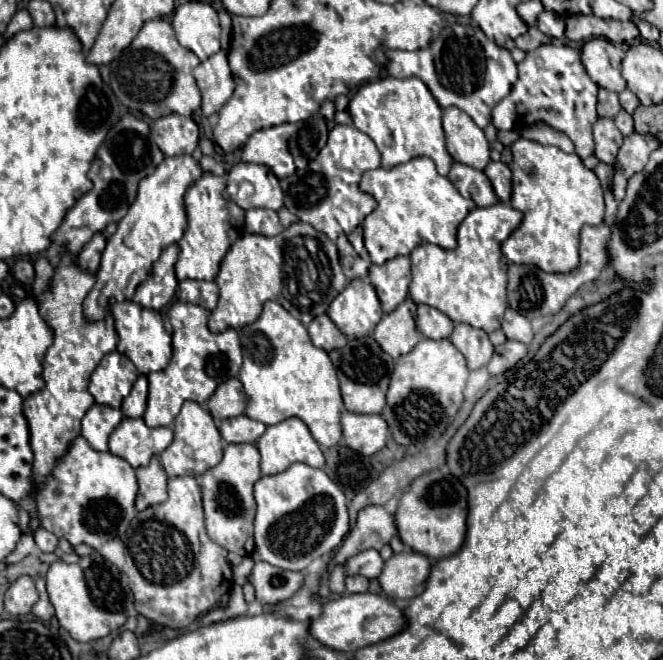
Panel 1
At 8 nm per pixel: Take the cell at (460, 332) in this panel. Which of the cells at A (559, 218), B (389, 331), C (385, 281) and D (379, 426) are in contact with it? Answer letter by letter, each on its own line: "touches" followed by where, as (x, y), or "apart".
A: apart
B: apart
C: apart
D: apart

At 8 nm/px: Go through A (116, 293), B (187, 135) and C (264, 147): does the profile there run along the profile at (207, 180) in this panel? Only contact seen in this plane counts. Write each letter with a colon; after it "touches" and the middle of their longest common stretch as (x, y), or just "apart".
A: touches (184, 207)
B: apart
C: apart

